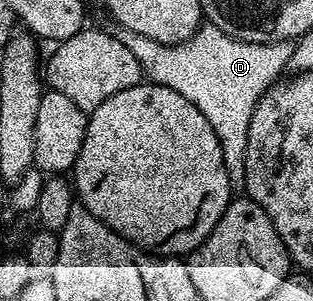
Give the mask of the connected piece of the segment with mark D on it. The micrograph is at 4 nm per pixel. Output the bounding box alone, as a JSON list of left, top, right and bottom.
[110,23,293,187]

